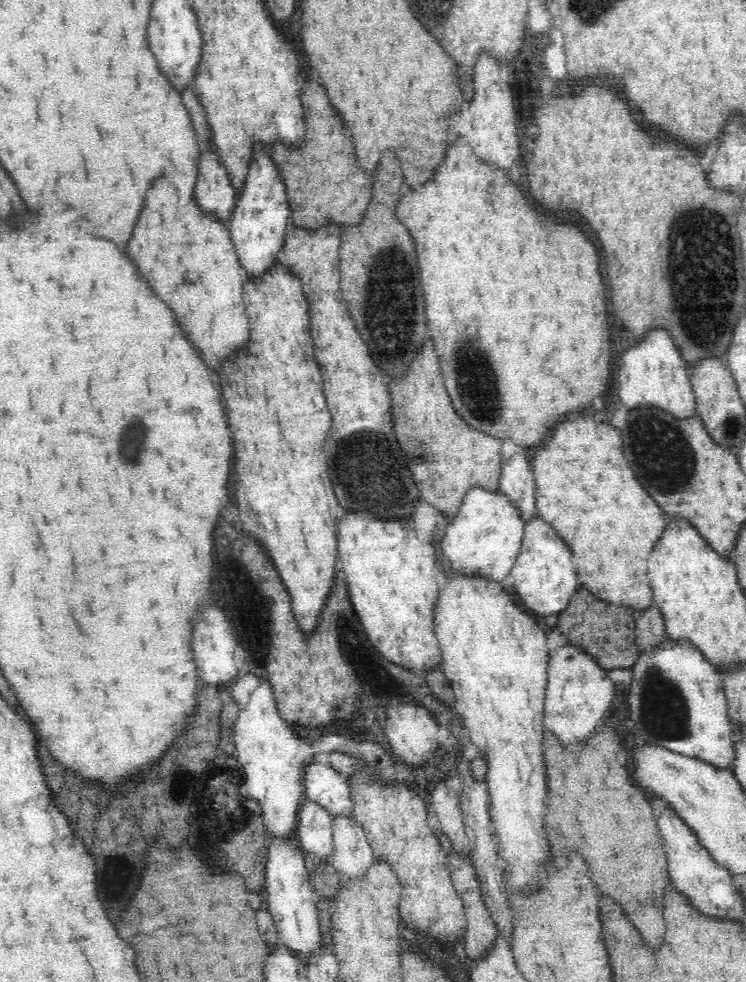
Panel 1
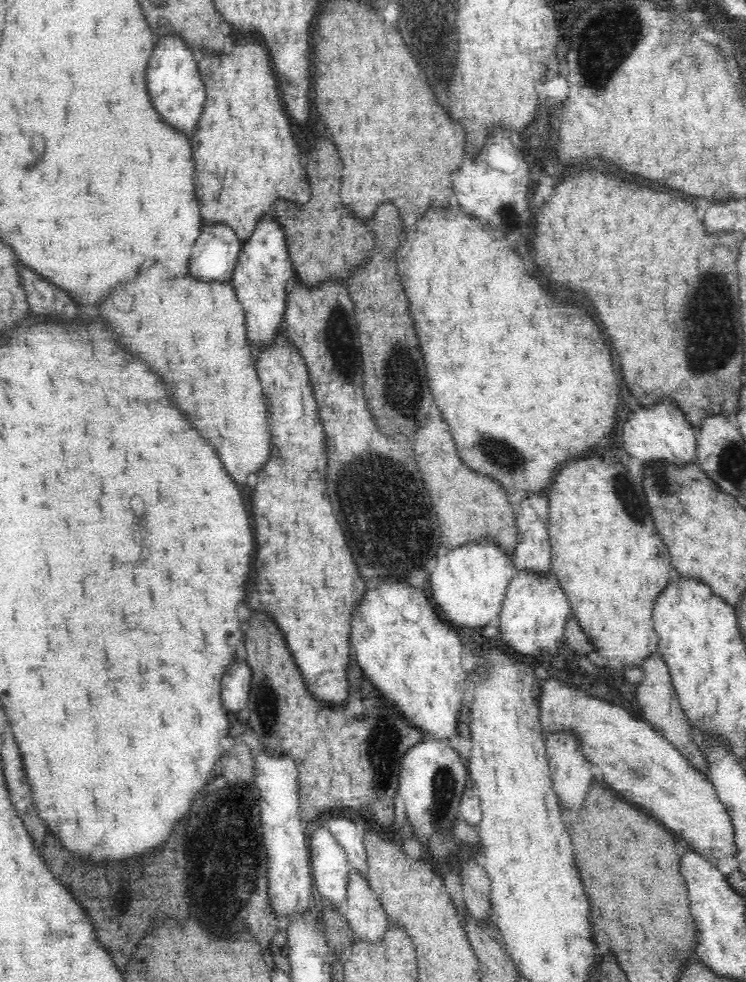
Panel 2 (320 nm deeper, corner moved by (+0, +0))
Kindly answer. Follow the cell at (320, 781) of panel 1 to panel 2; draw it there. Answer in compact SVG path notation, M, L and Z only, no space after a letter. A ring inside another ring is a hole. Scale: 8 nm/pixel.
M332 814L328 818L329 831L332 833L334 839L338 842L338 845L346 852L347 862L350 867L356 868L365 878L368 876L367 866L367 853L363 842L362 833L356 828L354 820L350 816L344 816L344 814Z

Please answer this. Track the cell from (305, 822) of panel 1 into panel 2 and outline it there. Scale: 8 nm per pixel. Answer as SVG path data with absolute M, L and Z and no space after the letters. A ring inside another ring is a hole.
M329 827L316 828L310 836L311 874L317 890L345 915L346 885L350 864L346 852L329 831Z

